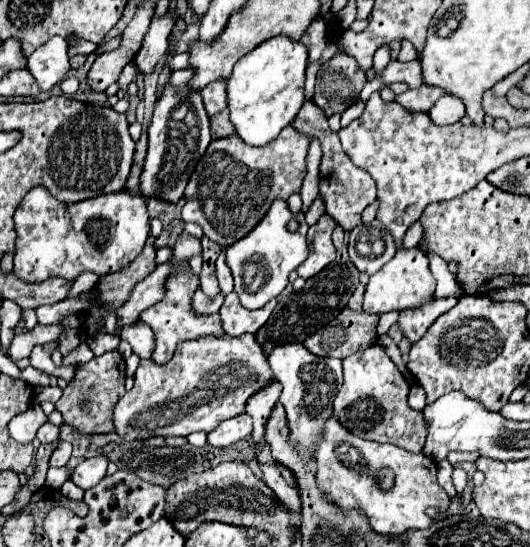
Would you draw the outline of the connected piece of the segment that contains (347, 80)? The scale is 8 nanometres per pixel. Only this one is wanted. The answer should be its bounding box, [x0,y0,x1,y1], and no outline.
[313,54,365,116]

